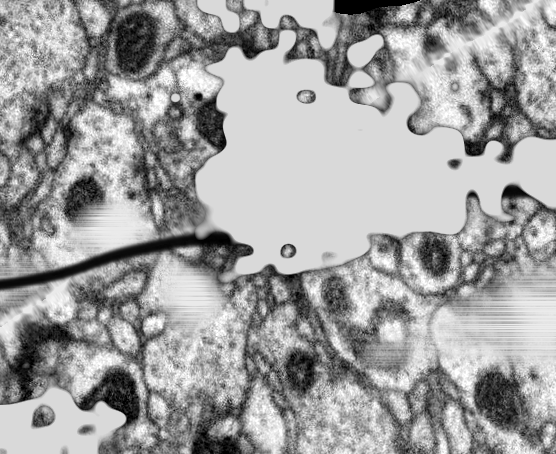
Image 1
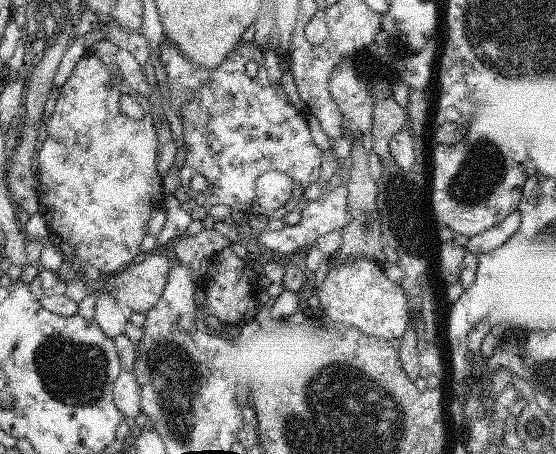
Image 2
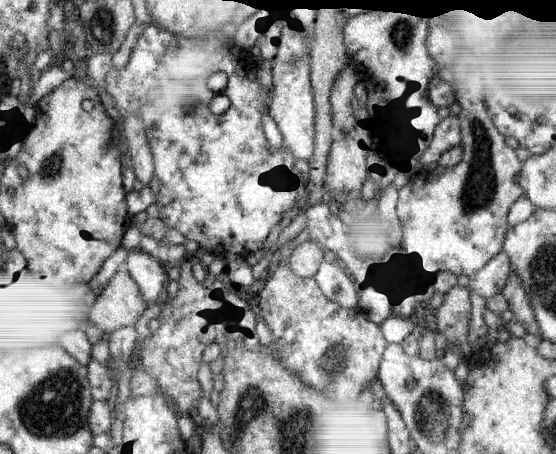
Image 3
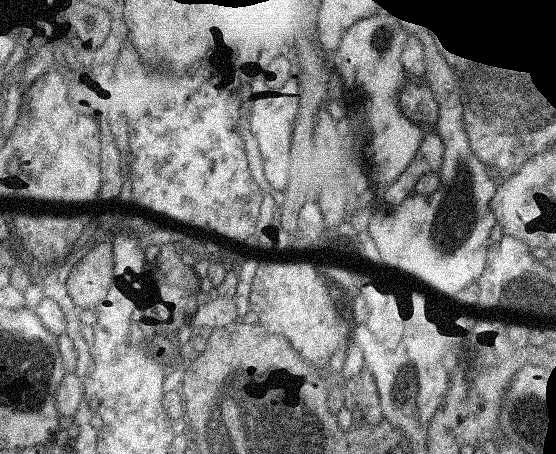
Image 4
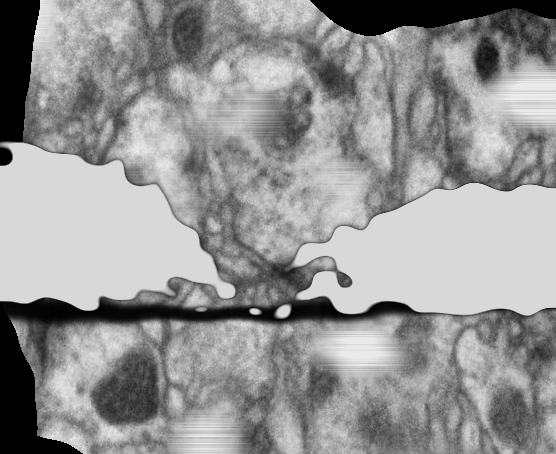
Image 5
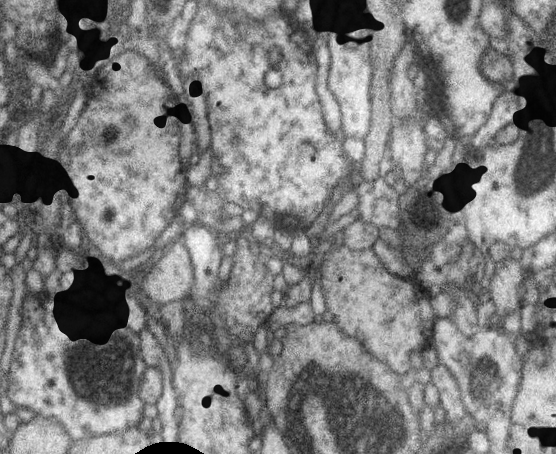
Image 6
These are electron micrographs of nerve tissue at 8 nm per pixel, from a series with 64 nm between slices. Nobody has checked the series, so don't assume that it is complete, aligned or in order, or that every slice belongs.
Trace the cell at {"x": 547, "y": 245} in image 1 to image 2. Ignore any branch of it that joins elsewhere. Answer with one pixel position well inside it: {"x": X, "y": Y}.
{"x": 495, "y": 237}

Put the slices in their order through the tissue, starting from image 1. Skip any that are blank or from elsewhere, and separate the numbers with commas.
1, 5, 3, 6, 4, 2

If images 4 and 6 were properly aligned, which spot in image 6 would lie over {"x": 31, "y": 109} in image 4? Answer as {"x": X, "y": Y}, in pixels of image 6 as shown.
{"x": 107, "y": 80}

